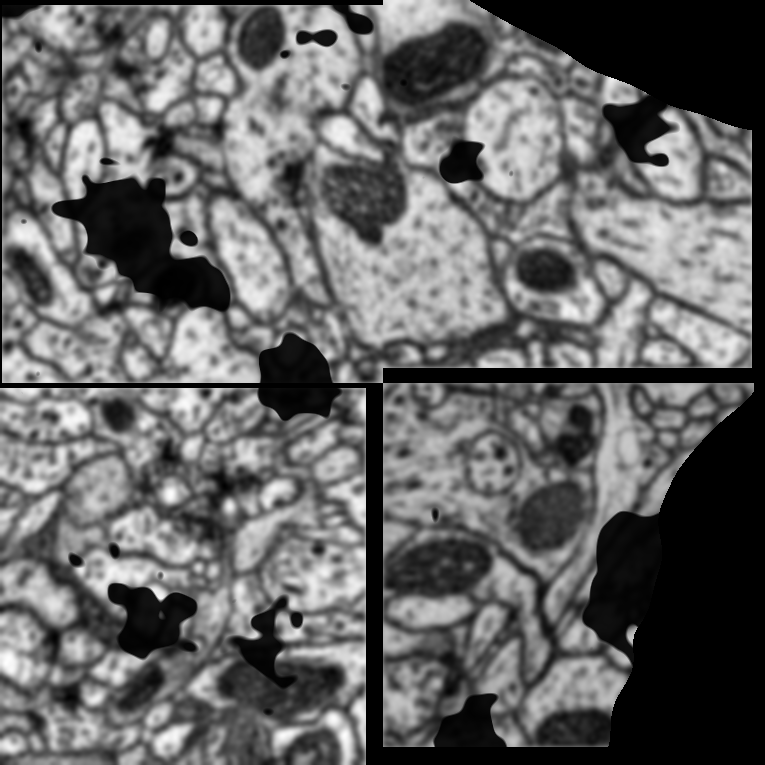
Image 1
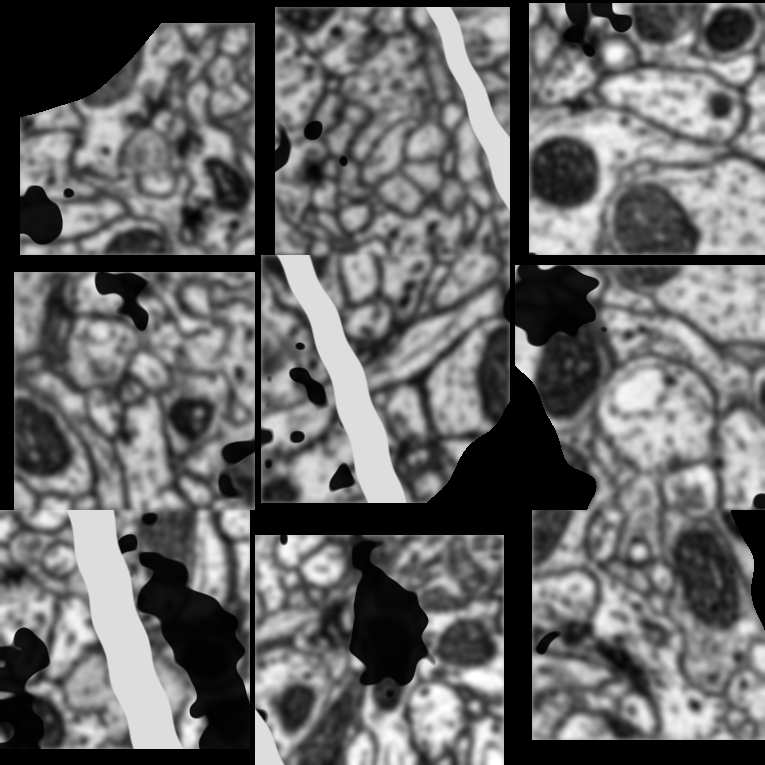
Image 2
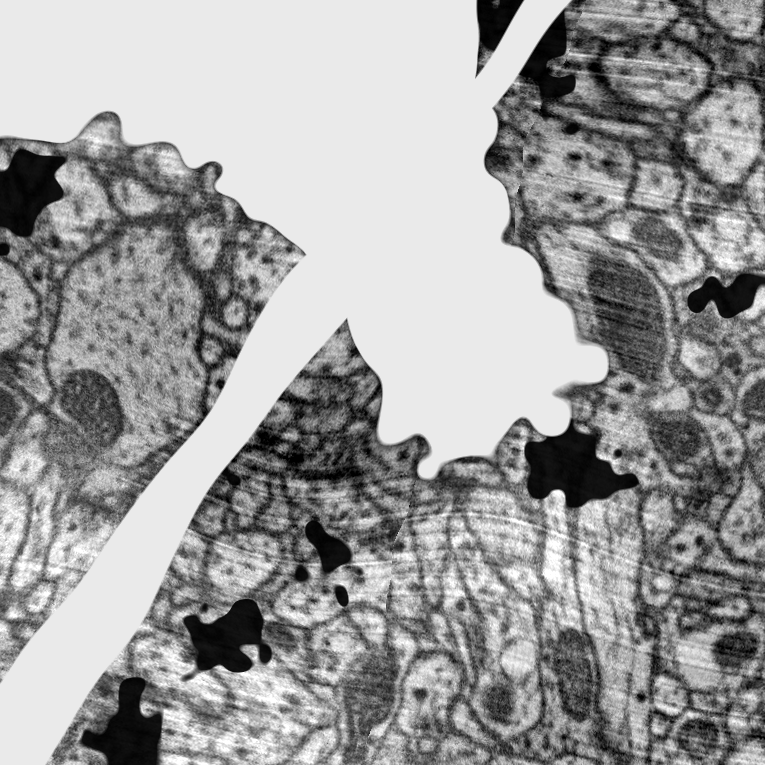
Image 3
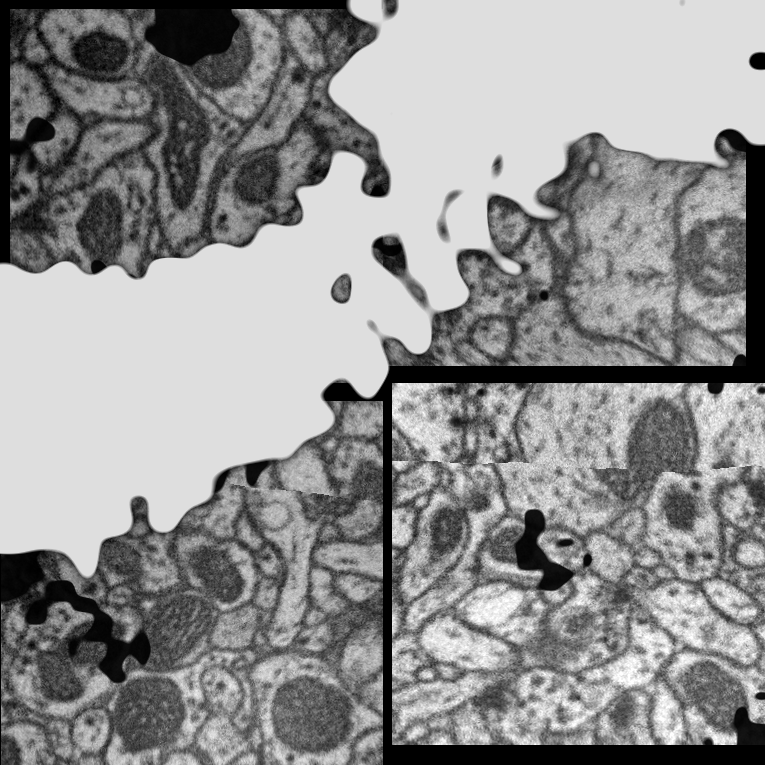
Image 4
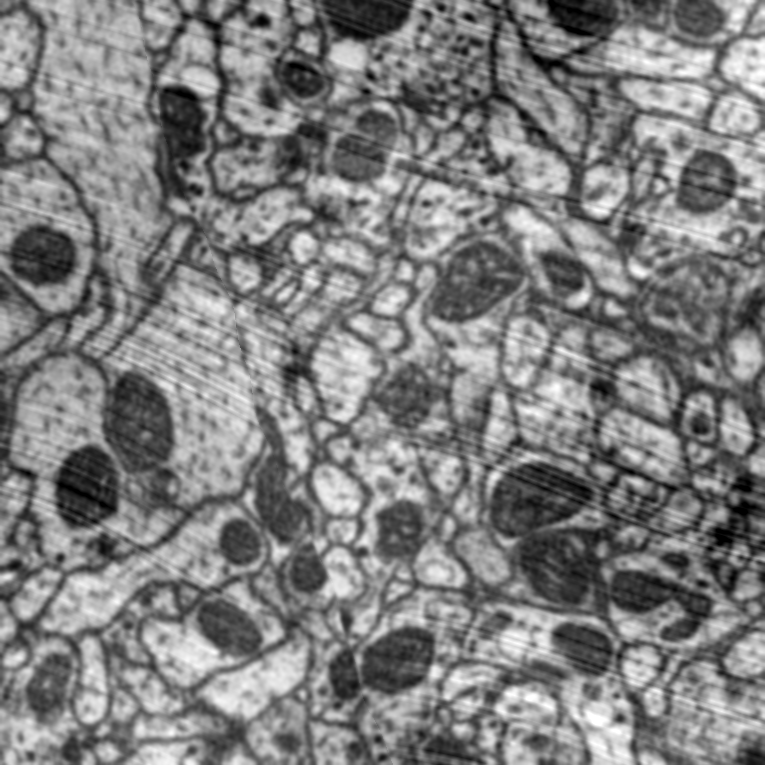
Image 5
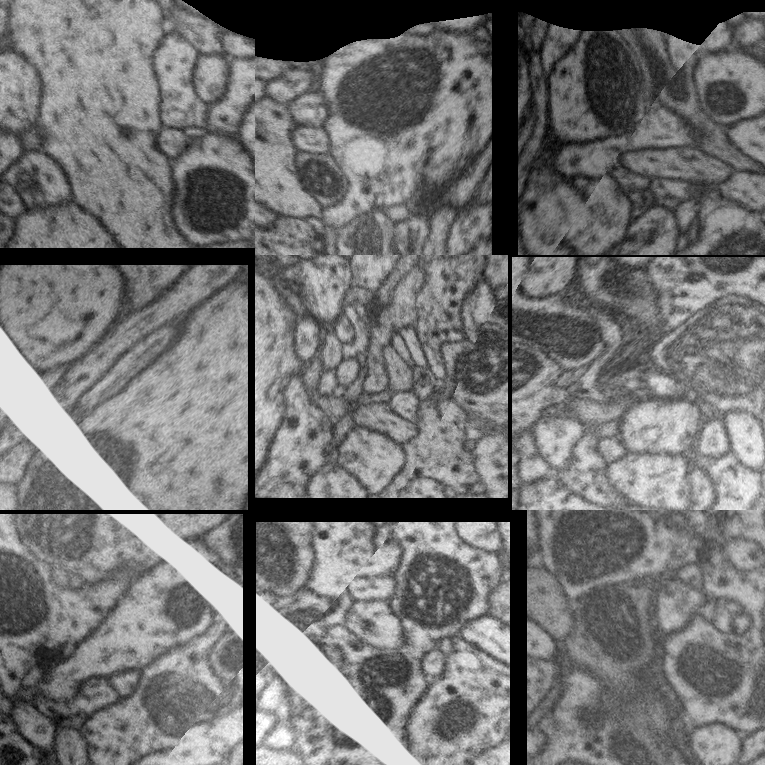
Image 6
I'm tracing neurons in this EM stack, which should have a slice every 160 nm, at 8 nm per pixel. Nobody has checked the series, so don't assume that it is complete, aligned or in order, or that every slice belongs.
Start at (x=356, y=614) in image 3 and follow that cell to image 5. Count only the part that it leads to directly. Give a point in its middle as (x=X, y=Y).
(x=337, y=576)

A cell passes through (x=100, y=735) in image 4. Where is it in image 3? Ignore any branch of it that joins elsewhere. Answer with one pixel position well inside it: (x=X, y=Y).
(x=669, y=696)

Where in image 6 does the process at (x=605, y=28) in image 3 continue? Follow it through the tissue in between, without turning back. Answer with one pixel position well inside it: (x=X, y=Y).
(x=733, y=87)

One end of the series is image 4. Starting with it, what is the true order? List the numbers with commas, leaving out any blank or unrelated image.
4, 5, 6, 2, 1, 3

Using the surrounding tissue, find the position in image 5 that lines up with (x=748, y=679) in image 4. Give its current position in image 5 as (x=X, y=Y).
(x=15, y=680)

